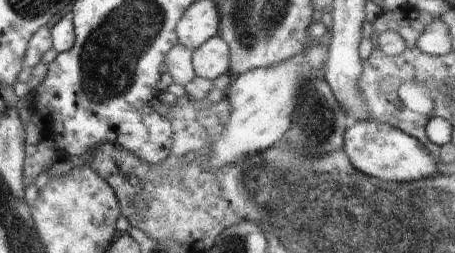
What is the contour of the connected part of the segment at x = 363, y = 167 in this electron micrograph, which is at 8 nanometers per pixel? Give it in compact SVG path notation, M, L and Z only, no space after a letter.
M373 118L350 122L344 131L343 147L351 165L368 176L404 184L439 175L435 158L412 135L395 130L390 125L379 124Z

